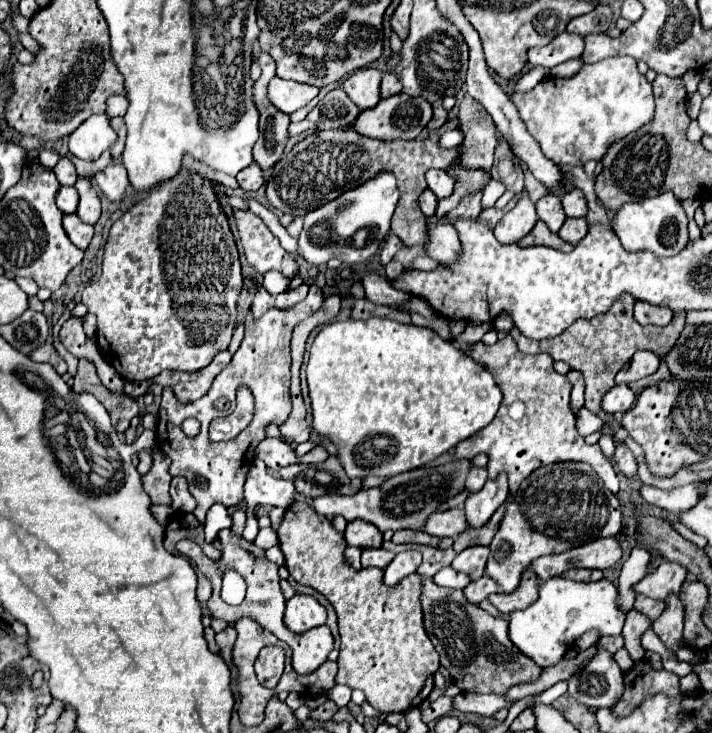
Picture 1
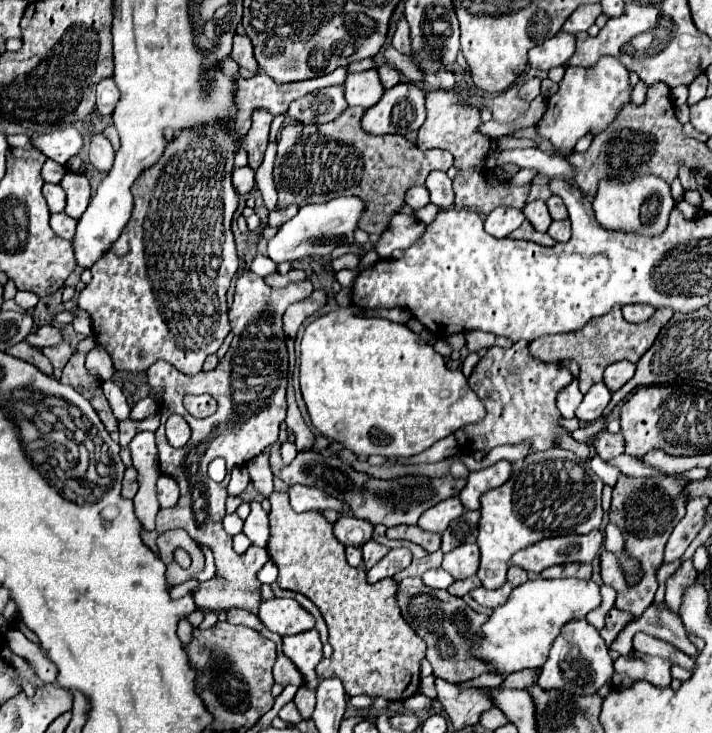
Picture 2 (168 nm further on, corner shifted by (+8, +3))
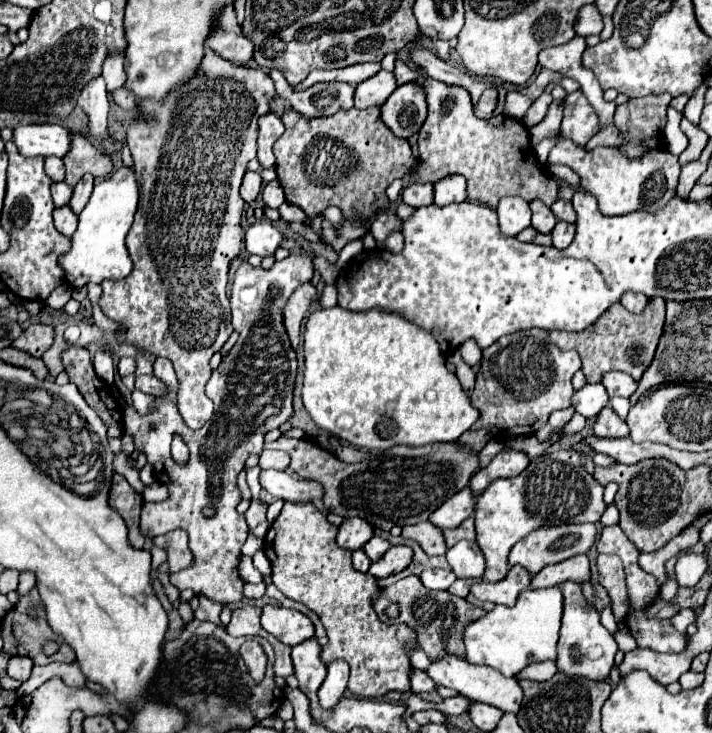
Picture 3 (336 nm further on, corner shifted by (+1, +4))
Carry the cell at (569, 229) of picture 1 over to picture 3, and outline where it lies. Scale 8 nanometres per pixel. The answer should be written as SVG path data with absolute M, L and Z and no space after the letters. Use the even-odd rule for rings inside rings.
M557 222L551 232L553 246L559 250L567 248L573 242L573 236L575 236L575 224L569 224L569 222Z

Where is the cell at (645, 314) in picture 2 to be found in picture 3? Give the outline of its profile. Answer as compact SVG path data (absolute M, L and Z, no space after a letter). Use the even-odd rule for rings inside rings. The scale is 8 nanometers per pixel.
M625 292L625 296L621 296L619 302L621 302L629 312L639 314L639 312L643 312L643 308L647 306L647 296L641 296L641 294L635 294L635 292Z

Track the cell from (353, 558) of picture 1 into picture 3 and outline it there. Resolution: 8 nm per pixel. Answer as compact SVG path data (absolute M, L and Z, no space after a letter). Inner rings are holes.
M355 550L353 552L353 568L361 570L361 572L367 572L369 566L371 566L371 560L367 558L367 554L363 550Z

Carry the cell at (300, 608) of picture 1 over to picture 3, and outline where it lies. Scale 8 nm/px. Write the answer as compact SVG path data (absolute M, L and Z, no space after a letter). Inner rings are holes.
M265 606L261 626L287 646L297 646L313 636L313 624L305 614L281 606Z

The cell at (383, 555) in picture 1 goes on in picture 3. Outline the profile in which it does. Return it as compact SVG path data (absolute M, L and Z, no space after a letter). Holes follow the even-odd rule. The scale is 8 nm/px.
M373 536L365 546L363 546L363 550L365 550L365 554L375 562L375 560L379 560L387 550L391 548L391 544L389 544L389 540L383 540L383 538L379 538L379 536Z

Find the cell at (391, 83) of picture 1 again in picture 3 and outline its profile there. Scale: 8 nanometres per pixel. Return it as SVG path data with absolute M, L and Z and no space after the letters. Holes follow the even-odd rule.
M397 60L393 72L395 72L395 76L397 76L397 84L399 84L399 86L401 86L401 84L407 84L407 82L419 80L417 68L411 66L411 64L407 64L407 62L403 62L403 60Z

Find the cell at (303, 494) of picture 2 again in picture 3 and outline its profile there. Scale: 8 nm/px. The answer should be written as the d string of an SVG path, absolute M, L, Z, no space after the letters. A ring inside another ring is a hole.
M261 470L259 484L263 490L281 500L311 500L321 498L321 484L311 480L295 480L293 476L279 470Z

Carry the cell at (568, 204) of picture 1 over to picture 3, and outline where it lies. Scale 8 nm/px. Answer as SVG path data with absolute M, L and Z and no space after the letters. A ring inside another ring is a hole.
M557 200L553 206L551 206L553 214L557 216L557 220L563 220L563 222L575 222L575 210L573 210L573 204L569 200Z

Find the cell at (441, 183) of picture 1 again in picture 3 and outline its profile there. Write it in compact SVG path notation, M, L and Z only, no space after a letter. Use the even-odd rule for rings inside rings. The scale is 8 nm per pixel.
M449 176L435 184L435 204L437 206L447 206L453 202L463 202L467 200L467 190L465 190L465 178L463 176Z

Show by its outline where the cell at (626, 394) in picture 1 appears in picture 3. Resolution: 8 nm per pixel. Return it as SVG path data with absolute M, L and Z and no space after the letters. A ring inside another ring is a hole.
M585 384L573 394L571 408L585 418L593 418L609 404L609 396L601 384Z

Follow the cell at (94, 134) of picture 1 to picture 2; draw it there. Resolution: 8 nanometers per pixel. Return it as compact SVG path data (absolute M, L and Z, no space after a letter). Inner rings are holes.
M66 127L66 129L56 129L48 135L40 135L32 143L46 157L64 165L70 157L78 155L78 151L84 145L84 137L76 127Z

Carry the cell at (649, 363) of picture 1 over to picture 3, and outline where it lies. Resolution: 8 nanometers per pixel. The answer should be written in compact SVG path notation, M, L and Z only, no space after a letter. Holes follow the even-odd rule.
M607 372L601 378L601 384L605 386L609 398L613 398L613 396L629 398L637 390L637 382L625 372Z

